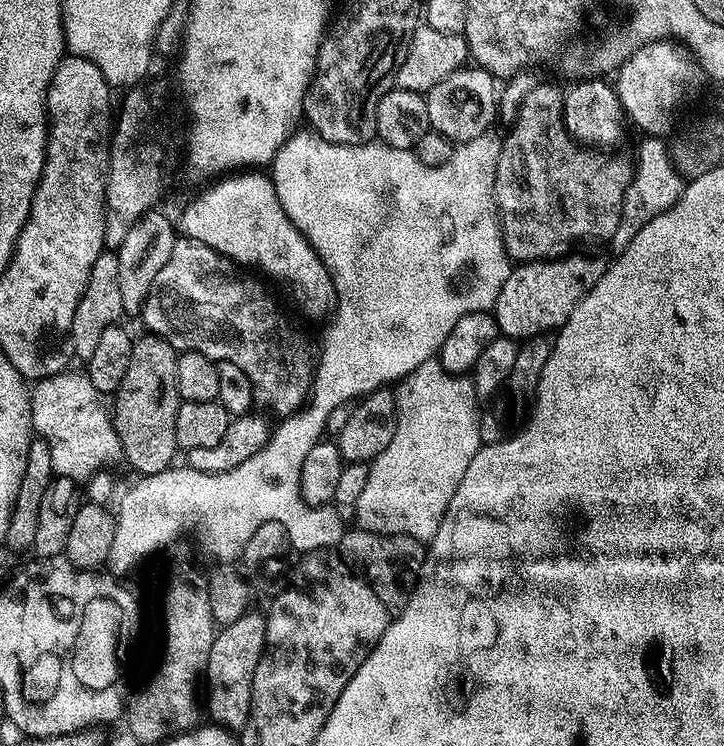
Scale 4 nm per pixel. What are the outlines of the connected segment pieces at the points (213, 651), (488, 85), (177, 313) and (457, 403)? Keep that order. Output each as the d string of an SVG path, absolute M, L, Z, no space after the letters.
M249 610L245 616L238 618L238 622L225 624L219 629L210 646L210 658L206 669L206 684L208 680L208 704L206 700L206 712L212 715L213 725L229 730L243 730L248 721L250 710L250 698L252 697L252 683L254 682L254 670L258 670L258 662L264 653L264 630L266 619L260 616L256 610Z
M465 66L442 78L438 86L426 93L424 101L429 129L442 134L453 145L465 144L493 127L492 119L498 116L498 80L484 68Z
M177 238L166 266L158 270L154 286L142 309L142 321L149 333L161 336L170 346L180 352L201 352L217 362L225 360L238 366L249 379L252 399L276 418L293 416L305 407L312 390L312 373L316 371L317 353L314 344L307 340L286 317L280 313L272 296L252 276L243 276L241 269L227 256L202 246L202 242L187 238Z
M436 358L422 362L422 366L399 381L395 385L394 395L394 438L390 438L390 446L386 446L386 450L371 461L366 486L354 506L356 524L376 536L409 536L412 540L431 542L434 534L438 534L438 526L442 526L442 518L450 506L450 498L454 498L454 490L458 490L458 482L462 482L462 474L466 474L466 466L470 466L474 454L478 454L482 447L481 405L471 379L464 374L448 372Z

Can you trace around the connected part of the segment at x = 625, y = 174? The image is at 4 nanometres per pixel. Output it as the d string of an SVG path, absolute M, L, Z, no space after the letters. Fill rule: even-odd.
M533 83L517 106L511 124L508 137L505 135L500 141L492 191L509 257L516 262L551 260L565 255L566 248L563 248L563 244L568 244L571 240L597 236L598 239L607 241L612 237L614 230L618 230L622 202L632 181L633 161L607 160L604 156L591 156L588 152L582 153L580 160L568 160L572 156L571 150L560 149L562 92L552 84Z

